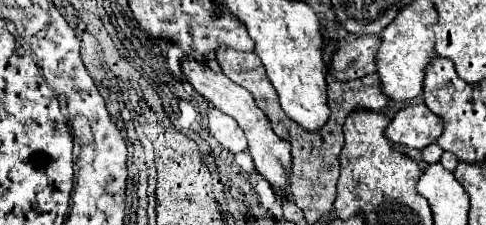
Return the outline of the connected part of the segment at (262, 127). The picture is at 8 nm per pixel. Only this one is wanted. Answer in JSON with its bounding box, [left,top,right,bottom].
[182,59,290,193]

